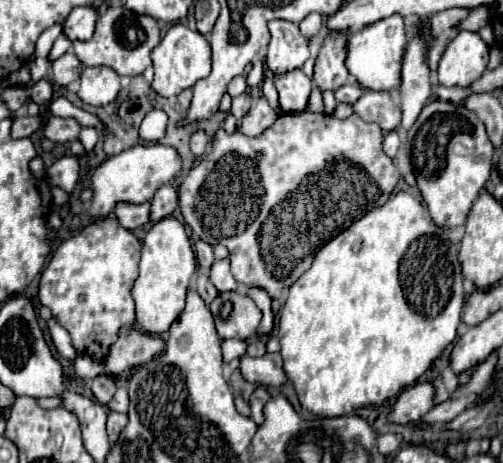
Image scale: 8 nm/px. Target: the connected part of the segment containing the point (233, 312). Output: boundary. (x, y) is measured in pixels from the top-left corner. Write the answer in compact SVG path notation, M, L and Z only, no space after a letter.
M222 292L210 304L210 312L216 322L216 332L222 340L226 338L250 338L260 320L262 312L252 302L252 298L242 296L240 292Z

